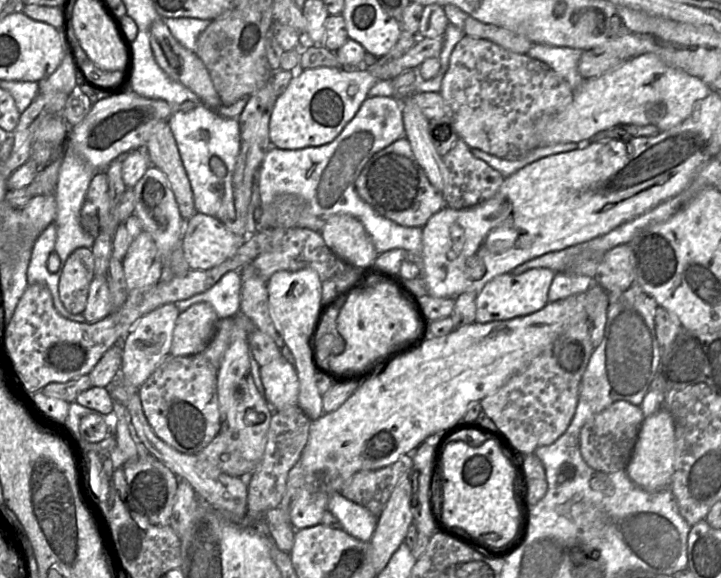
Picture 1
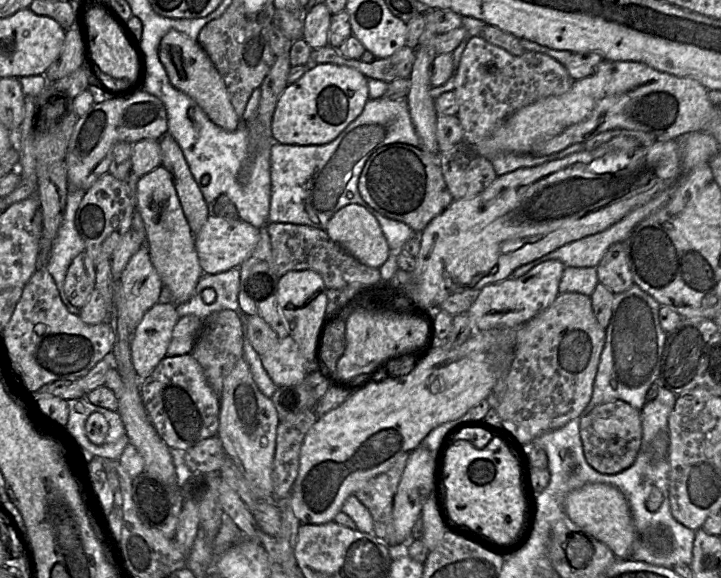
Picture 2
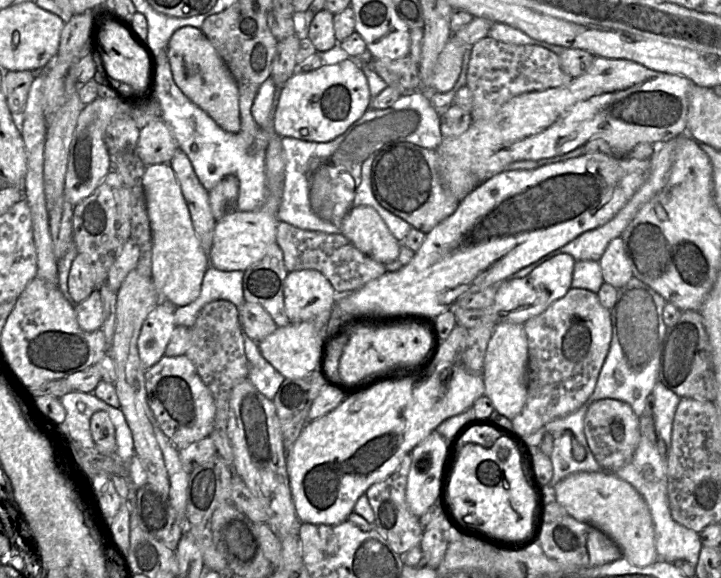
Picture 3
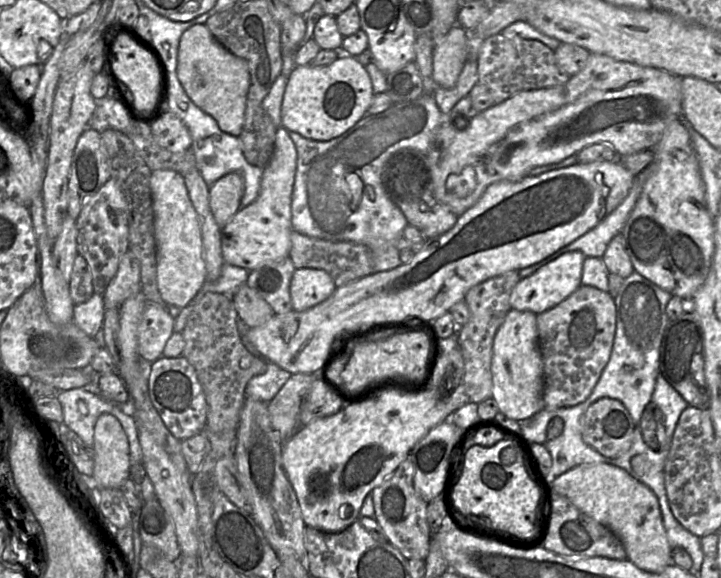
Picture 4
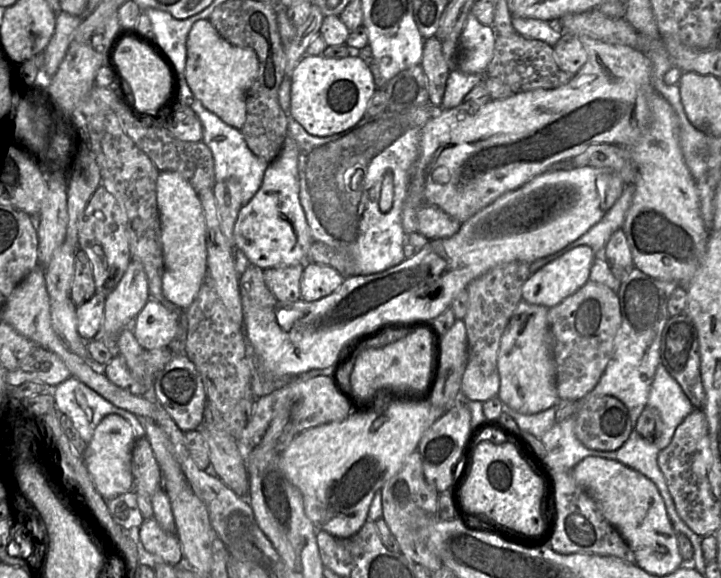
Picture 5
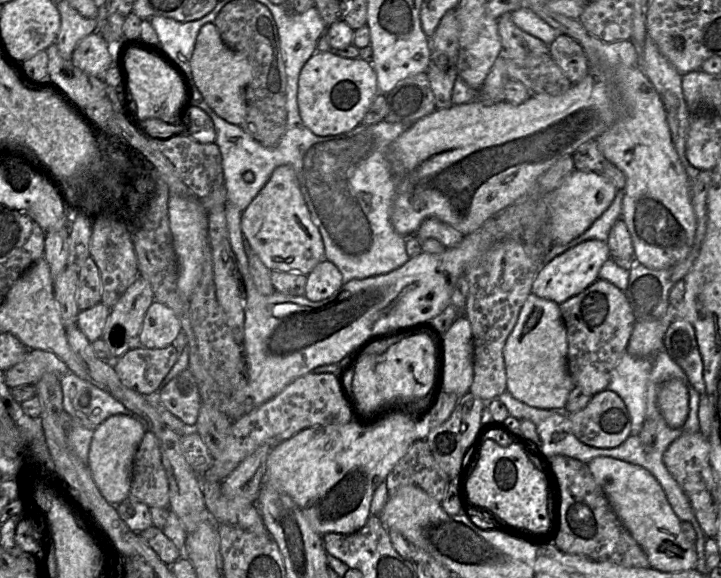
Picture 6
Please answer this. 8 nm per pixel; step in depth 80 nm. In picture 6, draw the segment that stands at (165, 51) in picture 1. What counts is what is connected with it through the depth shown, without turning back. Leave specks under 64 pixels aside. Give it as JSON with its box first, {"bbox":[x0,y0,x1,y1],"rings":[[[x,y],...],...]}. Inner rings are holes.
{"bbox":[190,23,253,126],"rings":[[[206,23],[197,35],[190,67],[194,85],[213,112],[228,123],[241,126],[246,116],[245,89],[253,78],[247,57],[230,49],[215,25]]]}

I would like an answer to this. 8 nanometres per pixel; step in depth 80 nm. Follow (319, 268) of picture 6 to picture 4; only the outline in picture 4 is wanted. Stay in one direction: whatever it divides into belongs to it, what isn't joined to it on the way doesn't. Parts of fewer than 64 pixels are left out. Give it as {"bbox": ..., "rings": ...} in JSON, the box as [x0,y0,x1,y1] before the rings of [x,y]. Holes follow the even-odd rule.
{"bbox":[290,267,336,311],"rings":[[[307,267],[296,269],[290,282],[292,309],[306,311],[328,299],[336,289],[326,271]]]}

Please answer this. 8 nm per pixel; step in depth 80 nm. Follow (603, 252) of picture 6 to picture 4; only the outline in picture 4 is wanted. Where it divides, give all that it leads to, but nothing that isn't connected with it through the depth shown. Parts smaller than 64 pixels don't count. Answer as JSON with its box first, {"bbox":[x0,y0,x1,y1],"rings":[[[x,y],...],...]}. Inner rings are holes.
{"bbox":[511,251,586,314],"rings":[[[581,251],[567,252],[545,264],[532,275],[521,279],[511,292],[511,308],[541,314],[555,307],[581,286],[585,259],[586,256]]]}

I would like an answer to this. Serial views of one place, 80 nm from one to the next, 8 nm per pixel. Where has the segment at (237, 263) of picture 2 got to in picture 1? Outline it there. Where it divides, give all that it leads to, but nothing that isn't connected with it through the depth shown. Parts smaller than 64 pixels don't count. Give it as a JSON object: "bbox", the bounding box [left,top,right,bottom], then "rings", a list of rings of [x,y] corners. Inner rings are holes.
{"bbox":[180,212,246,270],"rings":[[[197,212],[185,220],[180,246],[190,270],[208,270],[232,256],[246,237],[234,234],[219,219]]]}

